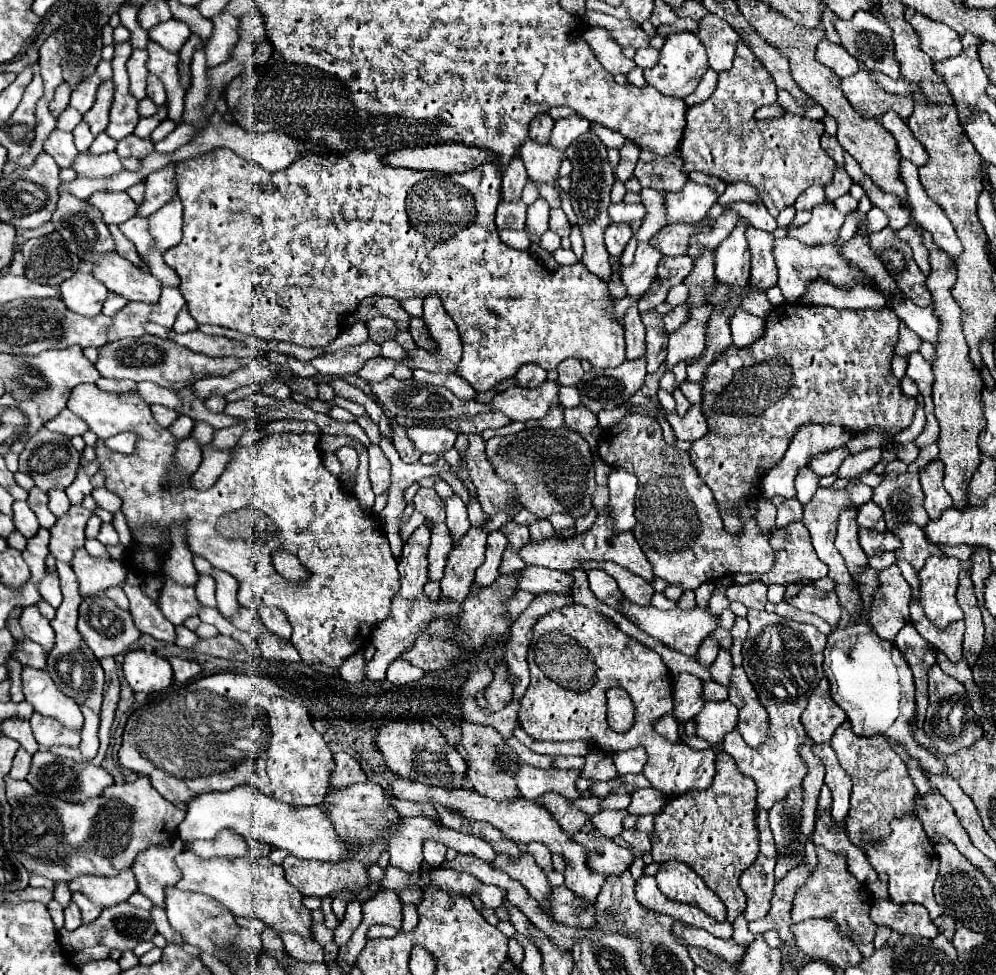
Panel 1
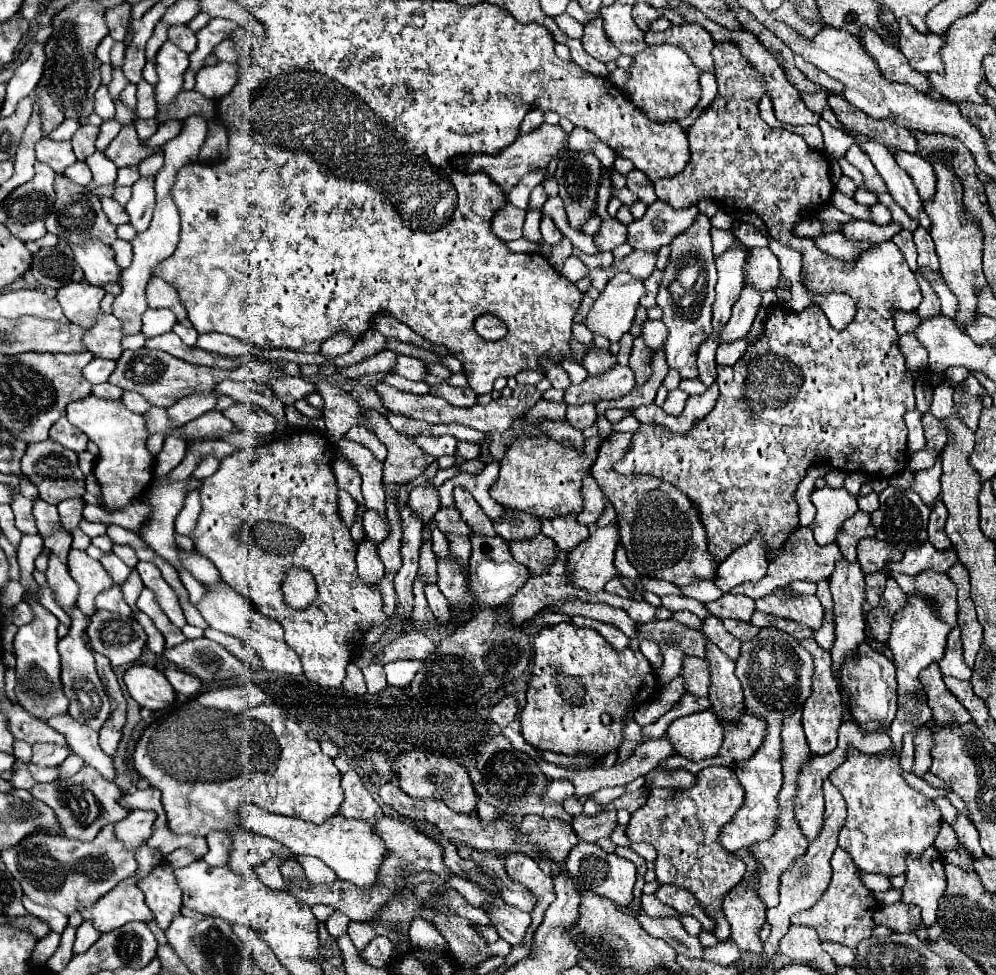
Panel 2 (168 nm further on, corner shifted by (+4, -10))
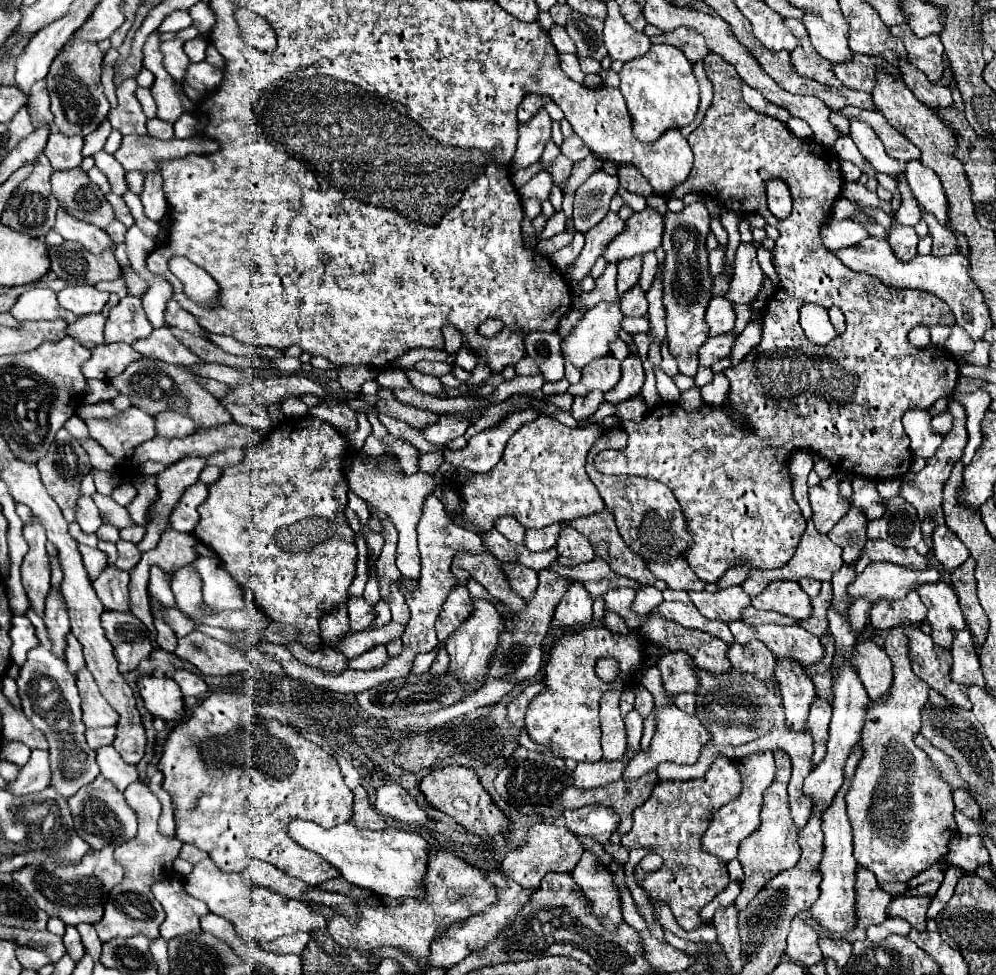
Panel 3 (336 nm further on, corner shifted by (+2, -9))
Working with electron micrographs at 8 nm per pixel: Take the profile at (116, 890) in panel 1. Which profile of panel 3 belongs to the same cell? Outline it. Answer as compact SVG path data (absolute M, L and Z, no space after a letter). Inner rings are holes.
M133 783L125 791L127 803L135 809L139 817L139 831L137 837L129 843L123 843L115 849L115 861L123 865L125 875L123 881L115 887L115 897L105 903L105 915L95 925L99 939L105 943L113 937L133 937L133 935L145 935L147 939L159 937L159 925L165 921L165 911L159 905L159 901L151 893L151 885L155 881L161 881L167 877L173 869L175 857L179 855L181 841L179 839L167 839L157 831L157 819L161 815L161 803L159 799L149 791L145 783Z

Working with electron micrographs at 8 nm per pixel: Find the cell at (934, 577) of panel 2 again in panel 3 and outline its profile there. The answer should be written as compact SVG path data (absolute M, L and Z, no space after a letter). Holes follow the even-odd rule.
M937 581L917 587L917 593L925 607L929 609L927 621L933 627L931 637L935 645L939 645L941 649L951 649L955 633L967 627L955 591L947 583Z

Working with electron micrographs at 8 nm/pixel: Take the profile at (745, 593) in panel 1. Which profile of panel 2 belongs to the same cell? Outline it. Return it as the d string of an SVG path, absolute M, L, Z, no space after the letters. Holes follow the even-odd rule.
M723 594L717 602L705 604L707 610L717 618L735 618L741 622L749 622L751 614L755 612L755 600L747 596Z

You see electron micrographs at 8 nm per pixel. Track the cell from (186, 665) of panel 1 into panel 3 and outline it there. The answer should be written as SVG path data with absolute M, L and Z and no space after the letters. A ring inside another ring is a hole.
M179 669L179 671L175 671L173 679L181 687L181 693L183 695L195 695L195 697L199 697L199 695L207 693L207 683L199 675L195 675L195 673L189 673L189 671Z

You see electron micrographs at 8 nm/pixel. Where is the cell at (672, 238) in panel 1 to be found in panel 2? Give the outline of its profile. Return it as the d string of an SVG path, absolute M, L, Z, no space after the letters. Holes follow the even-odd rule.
M633 250L627 258L617 260L615 266L619 270L627 270L637 278L647 278L649 274L653 274L657 264L657 252L649 252L649 250Z

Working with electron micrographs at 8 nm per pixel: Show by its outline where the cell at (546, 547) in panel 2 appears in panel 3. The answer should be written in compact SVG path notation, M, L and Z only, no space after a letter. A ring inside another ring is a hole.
M595 557L591 563L583 563L583 565L577 565L573 569L561 567L557 563L551 565L549 569L557 571L561 577L569 577L571 581L581 581L587 587L587 591L591 593L593 599L603 597L607 591L611 591L615 587L633 587L633 589L639 587L639 583L625 579L621 575L615 575L609 569L609 565L599 557Z

